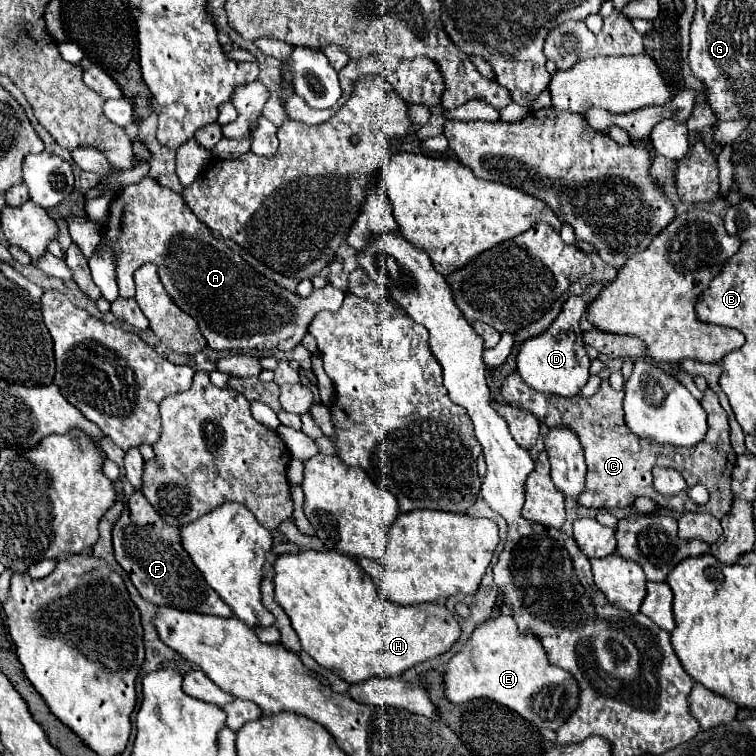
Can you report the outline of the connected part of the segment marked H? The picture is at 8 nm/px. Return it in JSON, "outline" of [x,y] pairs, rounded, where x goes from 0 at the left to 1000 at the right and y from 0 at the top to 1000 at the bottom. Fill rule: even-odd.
{"outline":[[[398,729],[390,734],[369,734],[361,745],[361,753],[364,795],[382,813],[401,861],[409,864],[422,880],[440,885],[462,906],[485,901],[499,893],[528,896],[546,880],[591,864],[610,843],[610,827],[589,800],[522,800],[512,795],[499,784],[493,766],[478,753],[478,747],[459,734],[443,729]]]}

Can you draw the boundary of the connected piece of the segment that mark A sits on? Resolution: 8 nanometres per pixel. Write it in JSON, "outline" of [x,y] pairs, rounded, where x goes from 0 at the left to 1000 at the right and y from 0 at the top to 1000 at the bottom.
{"outline":[[[189,234],[184,242],[176,242],[165,250],[160,250],[147,271],[144,279],[134,295],[134,316],[128,324],[128,332],[147,329],[152,340],[152,361],[155,361],[155,380],[157,390],[165,396],[179,393],[179,358],[189,348],[205,348],[210,369],[221,385],[221,390],[231,398],[231,403],[250,414],[261,427],[266,440],[271,443],[279,462],[372,462],[382,464],[388,462],[406,440],[406,433],[411,422],[427,411],[427,409],[448,409],[456,388],[448,385],[440,377],[433,377],[427,382],[417,382],[409,396],[398,396],[393,388],[385,388],[353,366],[343,364],[337,356],[332,356],[319,337],[308,335],[292,316],[282,313],[279,303],[271,300],[253,279],[245,274],[239,258],[231,253],[213,247],[205,237]]]}

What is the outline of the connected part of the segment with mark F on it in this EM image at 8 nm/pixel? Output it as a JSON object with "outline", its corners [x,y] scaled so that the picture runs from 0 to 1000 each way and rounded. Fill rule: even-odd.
{"outline":[[[176,652],[168,676],[163,676],[149,694],[149,724],[155,745],[171,758],[171,766],[187,790],[197,798],[208,803],[231,803],[239,808],[276,811],[290,816],[308,813],[300,798],[271,771],[271,766],[266,766],[261,750],[255,750],[255,742],[239,718],[237,700],[221,694],[189,655]]]}

